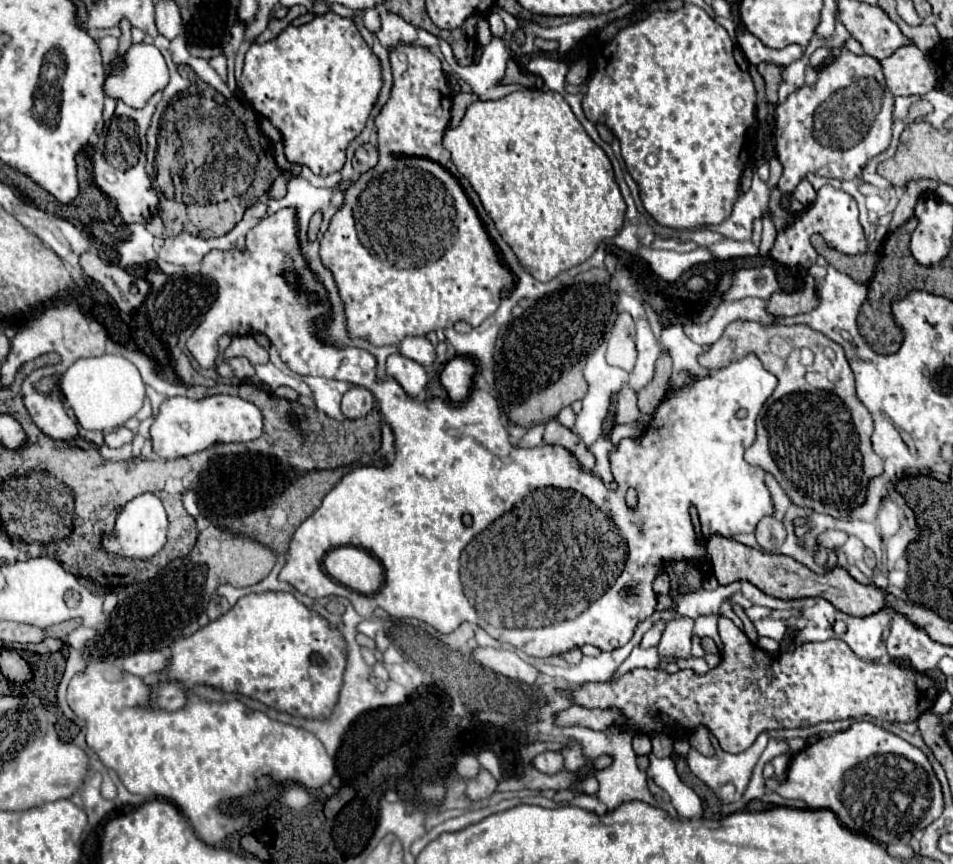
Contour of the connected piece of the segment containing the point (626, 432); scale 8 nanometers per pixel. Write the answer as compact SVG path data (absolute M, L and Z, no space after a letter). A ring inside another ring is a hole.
M615 424L611 430L611 439L616 448L620 439L624 439L624 437L638 437L640 433L642 433L640 429L636 429L630 424Z

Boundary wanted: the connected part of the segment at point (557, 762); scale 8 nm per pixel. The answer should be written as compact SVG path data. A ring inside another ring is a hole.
M546 751L546 753L540 753L534 757L532 765L540 771L540 773L546 773L546 775L556 775L558 771L562 771L562 755L556 753L556 751Z

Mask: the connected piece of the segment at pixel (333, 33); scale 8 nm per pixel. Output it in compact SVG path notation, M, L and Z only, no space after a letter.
M330 11L300 27L288 25L272 41L262 45L252 43L246 51L240 81L244 97L252 109L270 119L270 123L282 133L286 159L290 163L308 165L316 175L328 175L342 169L346 161L346 147L364 129L366 117L382 87L380 63L354 27L352 19L338 17Z

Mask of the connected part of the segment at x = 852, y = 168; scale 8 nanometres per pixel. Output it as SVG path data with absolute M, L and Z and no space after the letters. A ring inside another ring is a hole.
M842 49L832 63L818 71L818 79L812 87L804 85L788 95L784 103L776 105L776 131L774 143L778 159L784 167L784 173L778 181L782 193L792 193L806 173L818 173L824 177L836 179L854 179L868 159L882 153L890 145L892 137L892 111L894 95L886 87L880 61L872 55L854 55L848 49Z

